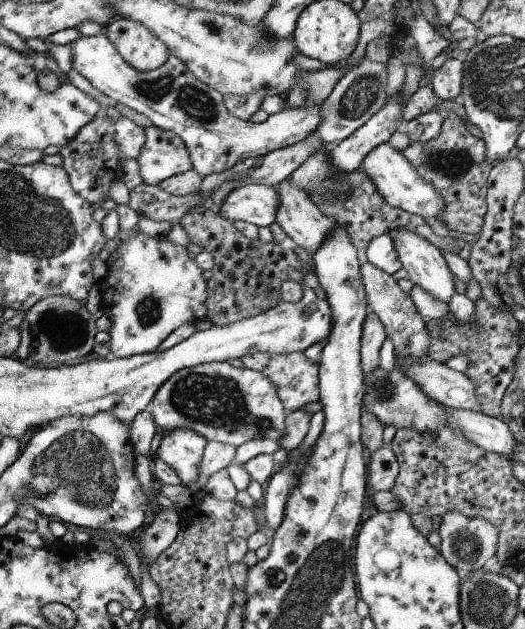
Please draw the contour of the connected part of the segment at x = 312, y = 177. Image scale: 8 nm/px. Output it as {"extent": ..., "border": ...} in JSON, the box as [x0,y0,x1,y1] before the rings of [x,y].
{"extent":[287,145,461,256],"border":[[[333,145],[321,146],[287,180],[293,186],[299,186],[303,192],[310,194],[311,202],[317,207],[317,210],[321,210],[324,215],[332,219],[337,225],[343,226],[347,232],[347,238],[351,240],[356,248],[365,250],[375,236],[381,236],[381,234],[401,228],[401,230],[409,230],[413,234],[419,234],[421,238],[431,242],[443,255],[445,252],[453,252],[453,254],[459,256],[461,248],[459,248],[455,238],[437,236],[423,217],[408,214],[402,209],[389,206],[383,196],[377,191],[377,188],[375,188],[371,178],[361,168],[353,170],[353,172],[345,172],[339,166],[333,166],[329,162],[329,152],[333,148]]]}

